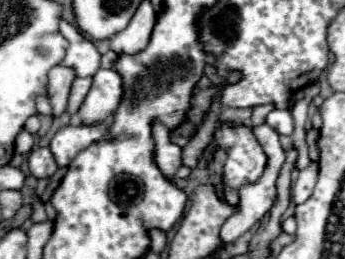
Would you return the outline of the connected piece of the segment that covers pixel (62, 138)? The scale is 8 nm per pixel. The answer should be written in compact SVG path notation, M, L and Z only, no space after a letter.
M107 123L101 125L67 125L65 129L61 129L49 149L55 155L55 161L59 167L67 167L75 155L83 149L87 149L91 143L99 141L107 131Z

